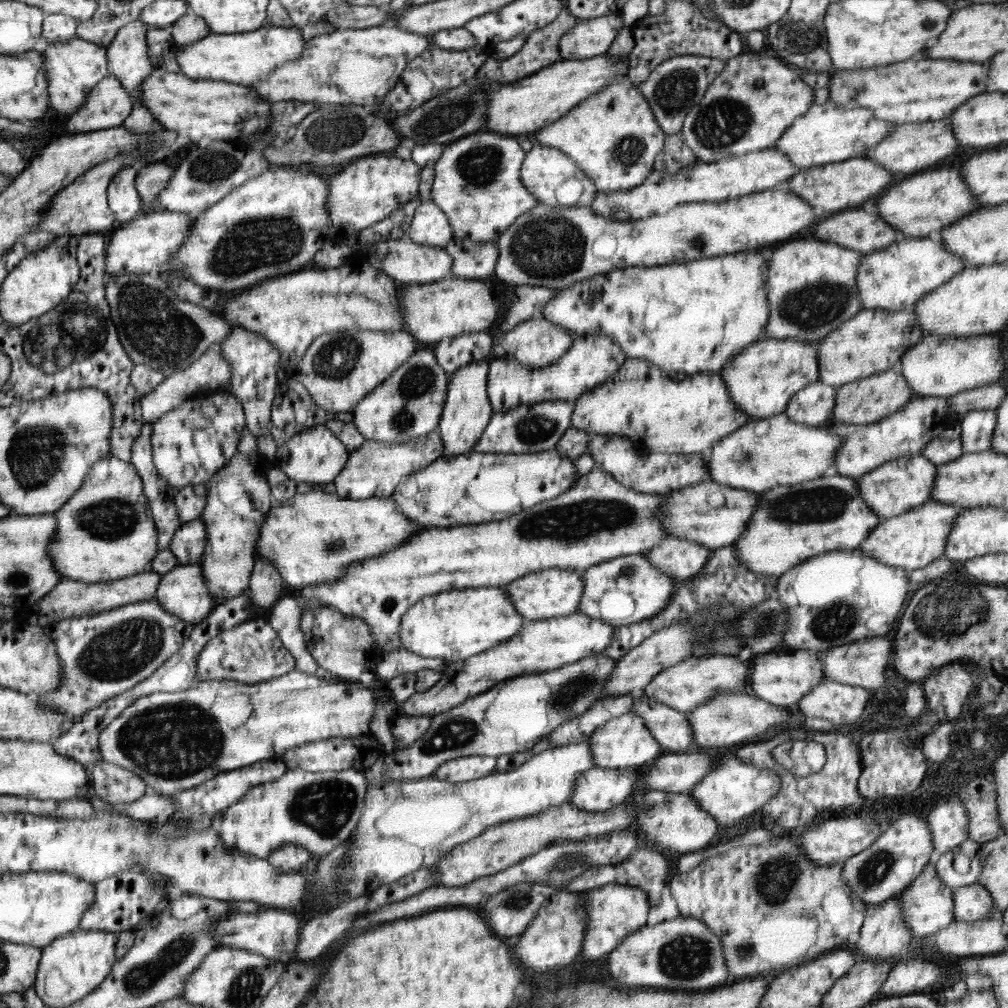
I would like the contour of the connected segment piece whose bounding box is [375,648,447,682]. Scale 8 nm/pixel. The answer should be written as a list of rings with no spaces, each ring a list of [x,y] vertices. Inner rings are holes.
[[[404,648],[390,651],[382,655],[376,664],[376,675],[384,682],[388,682],[396,678],[399,674],[406,674],[407,672],[416,673],[418,670],[424,670],[424,660],[440,660],[439,668],[428,668],[428,670],[444,671],[447,661],[443,658],[424,658],[419,654],[414,654]]]

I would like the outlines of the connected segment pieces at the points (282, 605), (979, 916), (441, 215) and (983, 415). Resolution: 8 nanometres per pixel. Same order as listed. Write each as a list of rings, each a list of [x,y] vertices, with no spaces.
[[[282,596],[270,608],[268,618],[271,627],[278,633],[280,640],[295,657],[296,668],[300,672],[316,675],[321,679],[332,679],[334,676],[328,672],[312,656],[306,641],[306,634],[302,629],[302,608],[300,601],[293,597]]]
[[[980,883],[953,889],[953,897],[955,902],[954,921],[967,921],[972,924],[975,921],[988,920],[990,917],[990,911],[993,910],[993,898]]]
[[[424,200],[415,208],[406,235],[416,244],[430,247],[446,247],[454,238],[447,213],[432,200]]]
[[[997,409],[967,412],[957,423],[964,453],[990,451],[993,448],[992,433],[997,425]]]

